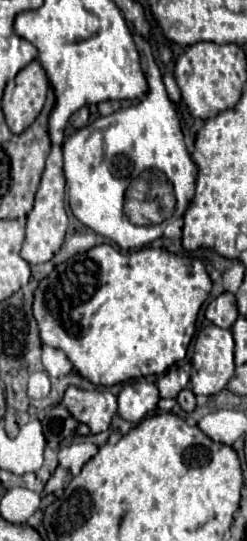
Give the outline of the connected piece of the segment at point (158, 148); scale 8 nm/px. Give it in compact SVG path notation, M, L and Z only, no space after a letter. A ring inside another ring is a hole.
M136 34L134 40L140 52L142 72L144 76L148 76L148 94L137 104L122 108L108 116L100 116L92 124L72 132L62 146L64 176L68 182L68 204L72 214L84 226L92 228L96 234L114 240L124 250L142 248L158 236L162 236L164 230L164 222L154 226L136 226L126 218L122 204L124 204L124 190L128 182L136 178L138 172L142 172L144 168L154 168L164 172L172 182L176 194L176 210L172 218L182 218L188 202L194 196L194 182L198 172L196 164L192 162L186 150L184 136L180 130L180 120L162 84L162 76L150 52L150 44Z

